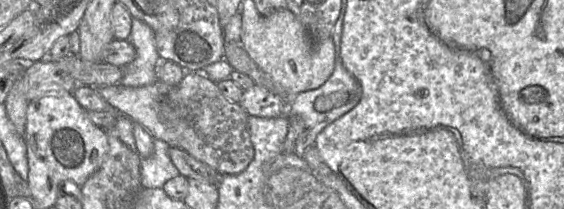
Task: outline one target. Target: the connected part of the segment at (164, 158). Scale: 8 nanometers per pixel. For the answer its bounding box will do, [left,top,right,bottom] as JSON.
[141,139,181,188]

